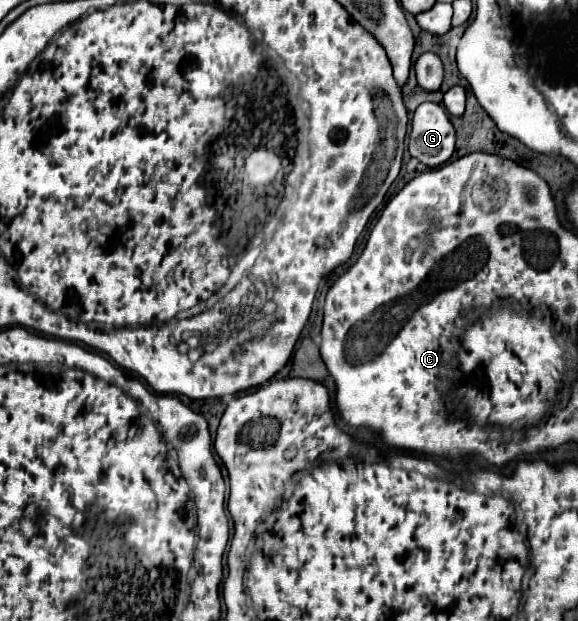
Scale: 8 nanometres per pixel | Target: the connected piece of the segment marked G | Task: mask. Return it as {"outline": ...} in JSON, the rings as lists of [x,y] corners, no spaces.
{"outline":[[[423,102],[411,120],[409,154],[429,168],[445,164],[455,150],[455,128],[443,106]]]}

